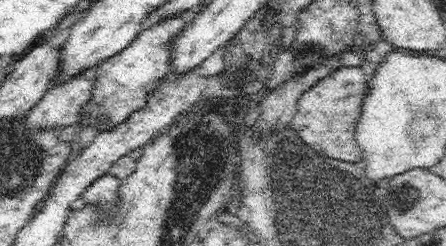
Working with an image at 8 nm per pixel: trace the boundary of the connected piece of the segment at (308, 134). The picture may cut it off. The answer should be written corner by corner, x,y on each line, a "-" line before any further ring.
347,63
340,66
302,94
291,127
296,128
300,138
316,152
331,159
360,163
363,152
358,148
354,134
362,113
368,82
369,77
362,71
361,65

